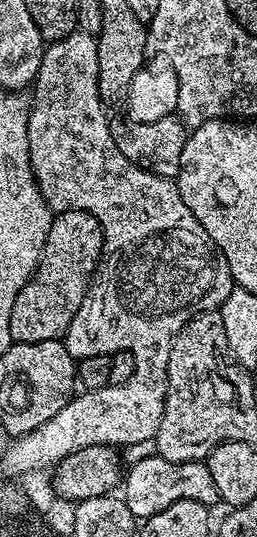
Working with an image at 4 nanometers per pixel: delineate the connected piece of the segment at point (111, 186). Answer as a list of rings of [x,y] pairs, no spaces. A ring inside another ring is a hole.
[[[76,29],[69,36],[63,37],[62,40],[50,42],[45,47],[45,52],[39,65],[39,73],[32,84],[33,95],[31,94],[31,110],[29,112],[29,156],[33,165],[33,176],[37,179],[39,189],[47,201],[47,205],[54,209],[72,209],[74,211],[90,211],[91,214],[99,221],[103,229],[103,253],[97,266],[97,274],[93,276],[91,290],[88,299],[83,301],[79,313],[75,313],[75,321],[64,333],[63,340],[67,347],[68,353],[76,361],[87,357],[99,357],[100,355],[114,355],[120,351],[130,351],[135,357],[135,373],[131,381],[127,381],[121,387],[107,386],[101,391],[92,393],[81,393],[69,400],[69,411],[77,411],[77,443],[85,443],[88,447],[111,447],[114,449],[128,449],[136,445],[137,442],[156,439],[159,421],[163,417],[165,408],[165,394],[169,388],[167,381],[167,361],[171,353],[173,338],[183,329],[187,321],[191,321],[199,313],[204,311],[215,311],[220,308],[222,303],[227,301],[229,295],[234,294],[235,284],[233,274],[227,265],[227,257],[217,250],[217,247],[211,241],[211,237],[195,221],[195,213],[183,205],[183,197],[179,193],[176,182],[172,178],[163,175],[152,175],[149,171],[143,170],[142,167],[136,167],[123,153],[119,153],[117,140],[115,138],[114,128],[109,128],[109,119],[105,116],[107,111],[106,104],[102,102],[99,93],[99,53],[97,52],[97,40],[87,32]]]

